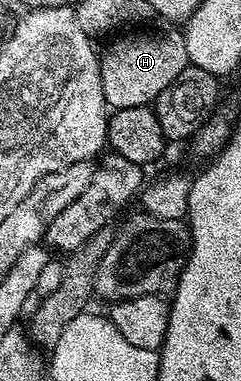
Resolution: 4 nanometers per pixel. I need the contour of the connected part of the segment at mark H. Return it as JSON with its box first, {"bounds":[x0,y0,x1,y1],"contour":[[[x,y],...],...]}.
{"bounds":[99,28,189,111],"contour":[[[171,28],[168,34],[139,34],[136,38],[123,38],[107,51],[102,51],[99,60],[101,88],[112,111],[121,108],[151,106],[185,72],[189,64],[189,51],[185,49],[183,30]]]}

